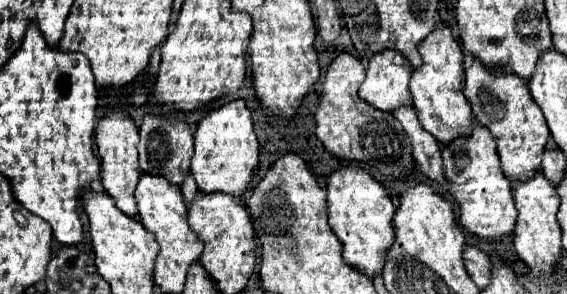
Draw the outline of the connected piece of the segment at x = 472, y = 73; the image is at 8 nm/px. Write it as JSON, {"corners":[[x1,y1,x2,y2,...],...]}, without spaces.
{"corners":[[474,59,472,67,466,69,464,95,472,105,476,121,492,133,498,147,502,171,510,181,522,181,524,177,532,177,536,169,542,169,542,153,546,149,550,133,540,107,532,101,530,89,520,77,486,69,478,59]]}

